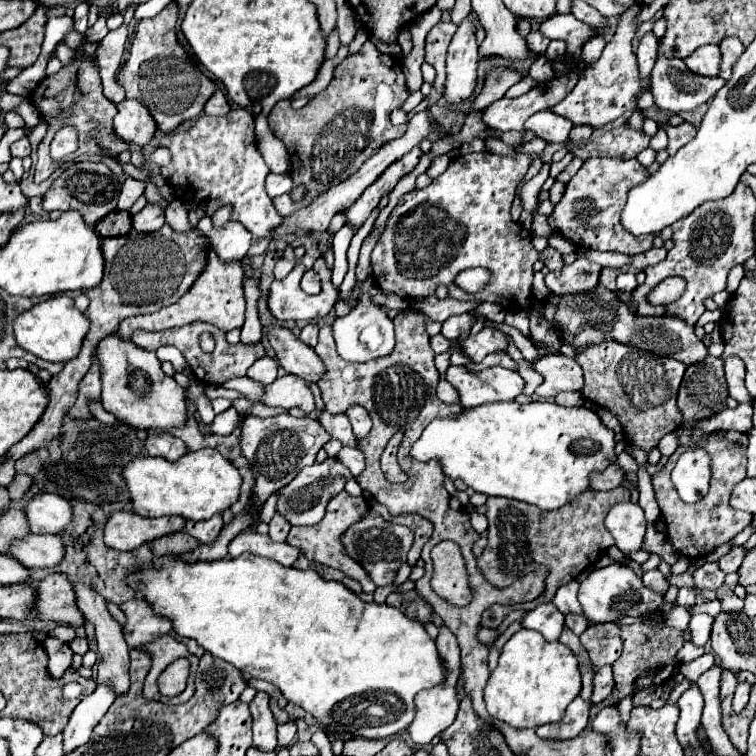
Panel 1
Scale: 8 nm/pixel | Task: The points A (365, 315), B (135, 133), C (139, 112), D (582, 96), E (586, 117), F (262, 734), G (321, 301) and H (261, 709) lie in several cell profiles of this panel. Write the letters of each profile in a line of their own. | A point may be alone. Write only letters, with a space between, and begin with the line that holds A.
A
B C
D E
F H
G

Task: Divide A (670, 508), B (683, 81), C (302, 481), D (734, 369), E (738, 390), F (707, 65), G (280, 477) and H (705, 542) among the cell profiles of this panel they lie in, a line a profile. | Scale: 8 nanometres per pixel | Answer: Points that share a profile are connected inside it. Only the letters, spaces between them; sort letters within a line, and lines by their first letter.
A H
B
C
D E
F
G

